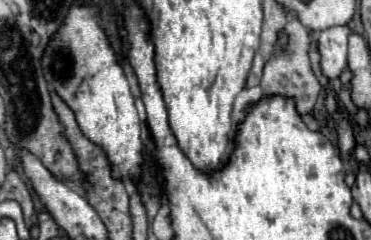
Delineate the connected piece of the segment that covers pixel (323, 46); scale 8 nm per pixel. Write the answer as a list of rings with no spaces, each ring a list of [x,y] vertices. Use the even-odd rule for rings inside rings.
[[[350,25],[328,27],[318,33],[318,51],[322,55],[320,65],[328,79],[338,77],[342,73],[342,69],[348,65],[346,47],[348,47],[348,37],[352,33],[354,31]]]

